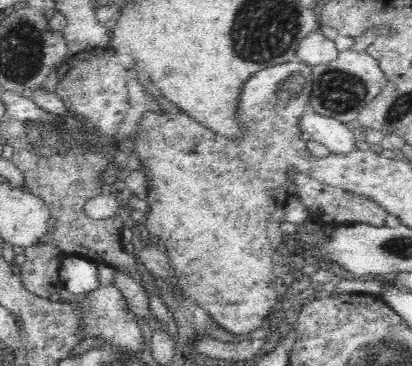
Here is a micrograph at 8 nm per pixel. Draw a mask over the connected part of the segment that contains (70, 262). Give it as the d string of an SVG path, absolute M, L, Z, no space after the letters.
M66 255L59 267L60 285L73 294L83 296L93 292L99 284L97 266L92 260L78 255Z

